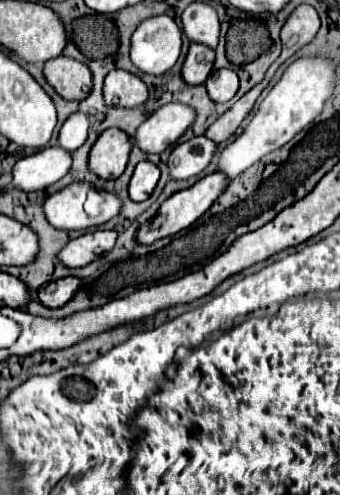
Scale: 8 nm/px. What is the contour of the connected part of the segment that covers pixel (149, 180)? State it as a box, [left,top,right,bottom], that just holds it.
[129,162,159,202]

